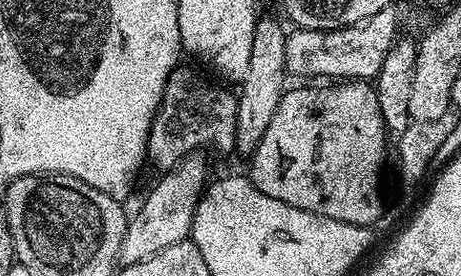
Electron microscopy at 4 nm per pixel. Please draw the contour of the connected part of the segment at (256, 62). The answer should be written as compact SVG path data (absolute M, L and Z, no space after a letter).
M261 16L257 20L254 27L249 71L246 72L244 80L238 85L235 152L241 153L244 159L251 158L258 143L262 143L262 135L266 135L266 127L270 127L270 119L274 119L274 111L278 111L278 103L282 103L282 95L286 91L284 63L288 33L280 26L281 18L277 17Z

